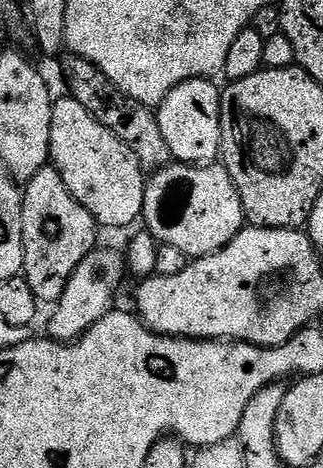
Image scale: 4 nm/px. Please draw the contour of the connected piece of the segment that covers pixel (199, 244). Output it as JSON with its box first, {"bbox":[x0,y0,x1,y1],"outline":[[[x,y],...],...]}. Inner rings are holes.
{"bbox":[142,162,245,259],"outline":[[[175,162],[156,170],[146,179],[145,200],[143,201],[142,221],[147,222],[146,233],[155,237],[162,245],[181,248],[188,259],[204,258],[207,254],[217,252],[229,244],[245,229],[241,196],[229,176],[226,166],[222,164],[188,164]]]}

